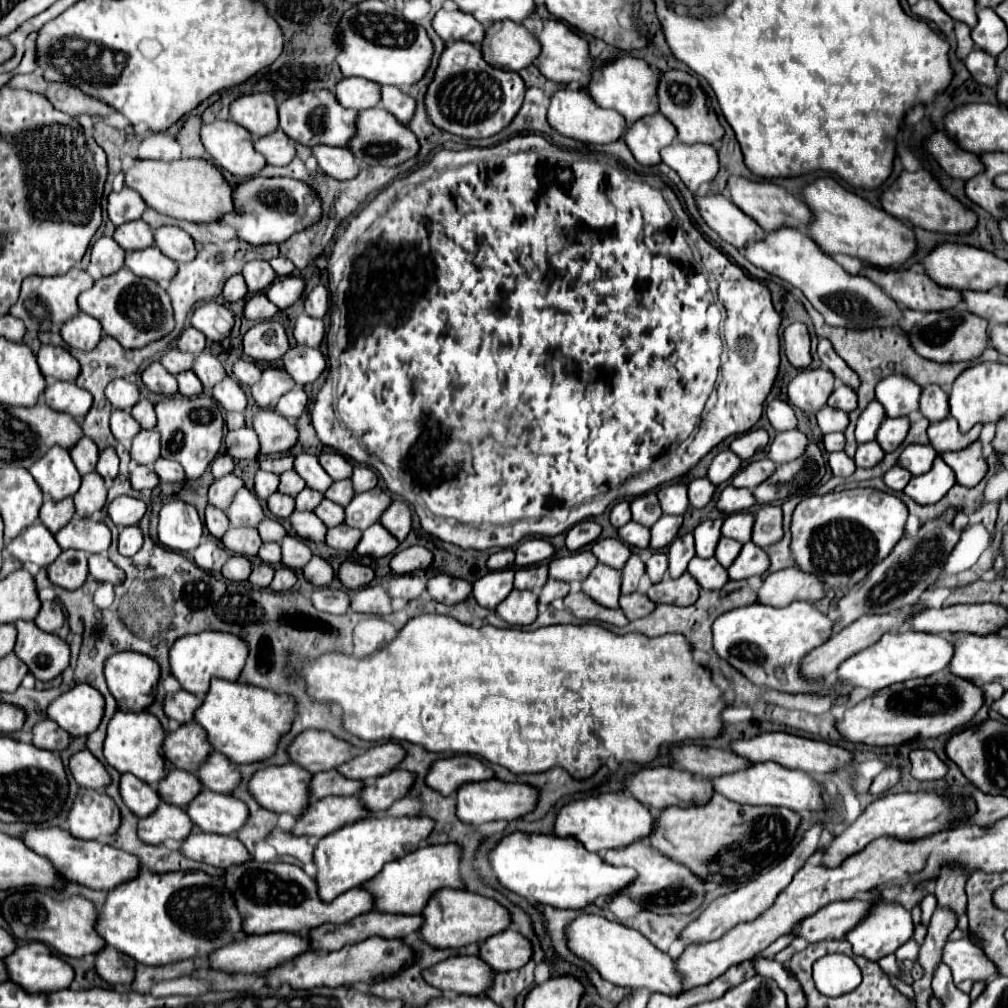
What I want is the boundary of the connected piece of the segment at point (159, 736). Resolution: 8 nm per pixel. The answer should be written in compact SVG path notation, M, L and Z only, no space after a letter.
M117 711L109 725L107 725L107 737L103 745L103 755L111 767L115 767L119 773L133 773L141 781L155 785L161 777L165 777L169 765L165 763L161 743L163 743L165 731L159 723L159 719L147 711Z

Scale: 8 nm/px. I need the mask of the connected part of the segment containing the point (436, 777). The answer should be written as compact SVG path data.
M453 755L447 759L439 759L429 767L425 775L425 785L439 791L441 795L453 795L457 791L457 785L491 777L493 771L485 767L479 759L471 755Z

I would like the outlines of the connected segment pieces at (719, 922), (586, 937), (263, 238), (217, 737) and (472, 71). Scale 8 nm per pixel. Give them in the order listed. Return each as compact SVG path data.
M813 823L813 825L805 831L803 839L793 847L793 851L781 859L781 863L771 865L767 871L759 873L757 879L753 879L753 881L749 881L747 885L741 885L739 889L735 889L735 891L731 891L731 893L721 895L719 899L715 899L715 901L681 933L681 937L689 937L691 941L715 941L715 939L719 939L723 933L727 933L729 929L733 929L735 925L739 925L739 923L743 923L743 921L751 921L751 919L755 919L757 915L761 915L765 909L769 909L769 905L773 905L775 897L791 883L793 875L795 875L795 873L805 865L805 861L817 851L823 829L825 829L823 823Z
M583 913L565 927L565 939L569 951L575 957L593 965L605 981L629 989L647 987L649 991L659 991L667 995L681 993L681 979L677 977L673 959L667 953L659 951L655 945L651 945L649 939L645 939L639 931L631 927L609 921L601 915Z
M249 177L233 187L233 203L235 211L221 217L217 225L235 229L237 237L251 245L283 243L321 217L321 201L315 191L291 177Z
M213 679L203 705L195 711L195 721L205 729L207 741L213 749L229 757L229 761L253 763L263 761L275 753L279 737L289 731L295 699L289 695L277 695L261 687L253 687L239 681Z
M455 41L445 45L435 77L425 93L425 109L429 119L439 129L459 135L463 139L491 137L505 129L523 105L525 83L513 71L491 67L483 57L479 45Z

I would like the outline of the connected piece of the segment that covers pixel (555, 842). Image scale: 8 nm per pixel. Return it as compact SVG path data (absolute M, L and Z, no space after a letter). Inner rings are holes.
M525 831L505 835L499 843L495 843L487 859L491 871L505 889L525 897L531 903L553 905L557 909L583 909L599 895L613 897L635 877L631 867L613 867L603 863L597 853L587 851L573 837L535 835Z

